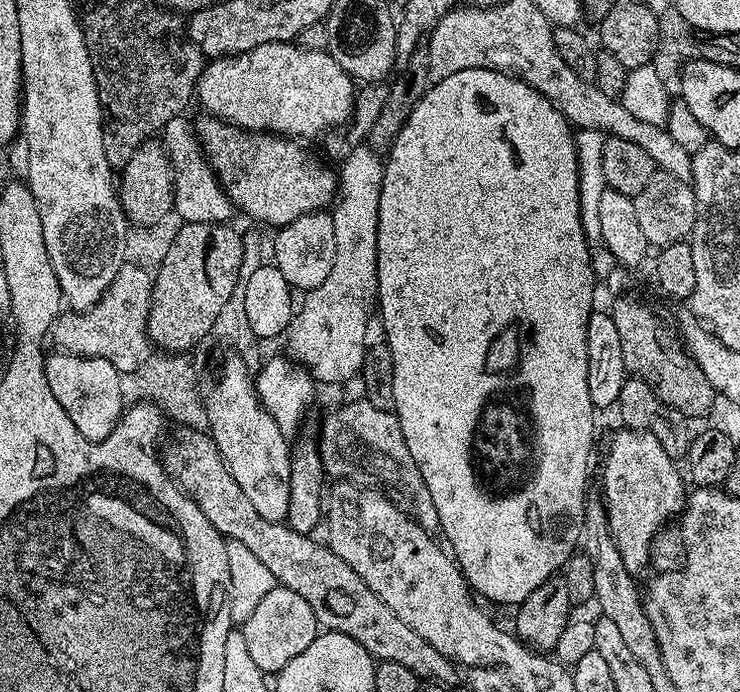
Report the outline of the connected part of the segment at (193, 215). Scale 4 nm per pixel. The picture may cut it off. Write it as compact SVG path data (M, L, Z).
M181 114L170 118L170 122L166 122L166 126L162 130L162 143L168 151L168 157L172 159L172 206L175 215L185 224L223 224L231 221L234 215L232 201L228 199L228 195L224 193L216 174L208 165L208 157L204 155L204 149L200 147L200 139L196 137L195 127L188 124L187 115Z

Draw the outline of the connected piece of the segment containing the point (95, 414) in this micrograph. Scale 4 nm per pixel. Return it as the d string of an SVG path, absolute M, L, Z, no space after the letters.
M53 351L44 361L46 382L50 382L50 390L54 398L62 405L62 410L78 426L78 434L90 442L102 442L102 438L110 438L114 426L118 426L120 417L126 411L126 403L119 386L120 371L106 358L86 358L70 356L66 352Z

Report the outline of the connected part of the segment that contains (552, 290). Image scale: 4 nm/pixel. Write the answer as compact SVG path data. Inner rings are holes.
M485 68L462 70L458 74L450 74L450 78L435 81L425 91L424 96L414 106L410 118L402 126L398 138L394 138L392 147L387 149L384 160L384 177L382 178L382 198L378 202L378 250L376 251L376 286L375 295L380 295L380 320L384 323L384 336L390 354L394 358L394 409L402 426L402 438L406 442L406 450L410 450L410 458L418 462L422 470L422 478L426 478L426 490L430 490L430 498L434 498L434 510L438 510L439 531L444 532L448 539L447 547L457 564L460 572L468 581L469 588L477 597L485 596L496 604L512 604L519 606L523 600L530 598L542 582L551 576L557 575L563 569L564 563L577 551L584 532L584 491L588 488L588 463L592 460L592 431L596 424L592 421L594 409L590 402L590 386L586 386L586 370L588 369L588 355L586 354L586 326L590 322L590 314L594 310L592 299L596 296L596 279L598 273L594 267L594 252L580 217L580 199L578 198L578 161L576 160L576 141L574 129L566 117L538 90L534 90L517 76L507 76L505 72L495 72Z

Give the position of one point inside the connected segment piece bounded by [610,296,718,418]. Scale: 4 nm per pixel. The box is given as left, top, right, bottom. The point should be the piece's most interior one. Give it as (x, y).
(653, 352)

